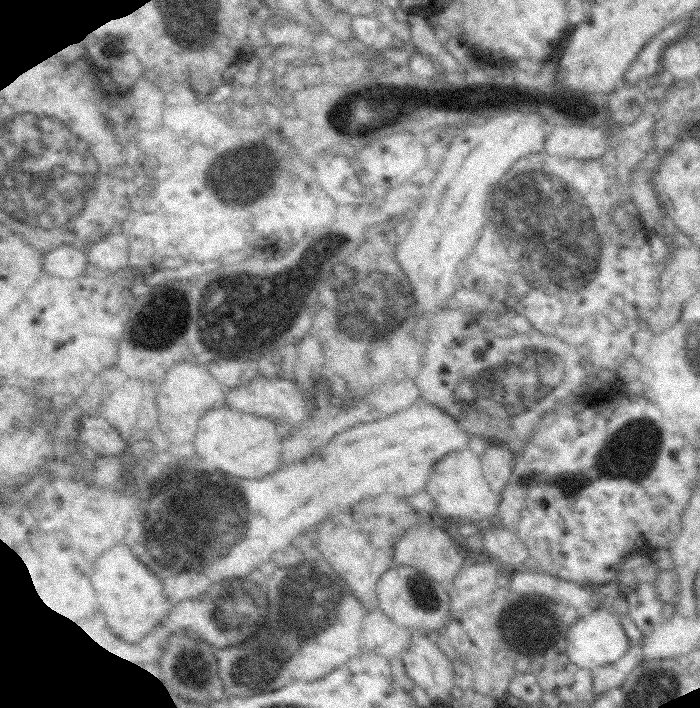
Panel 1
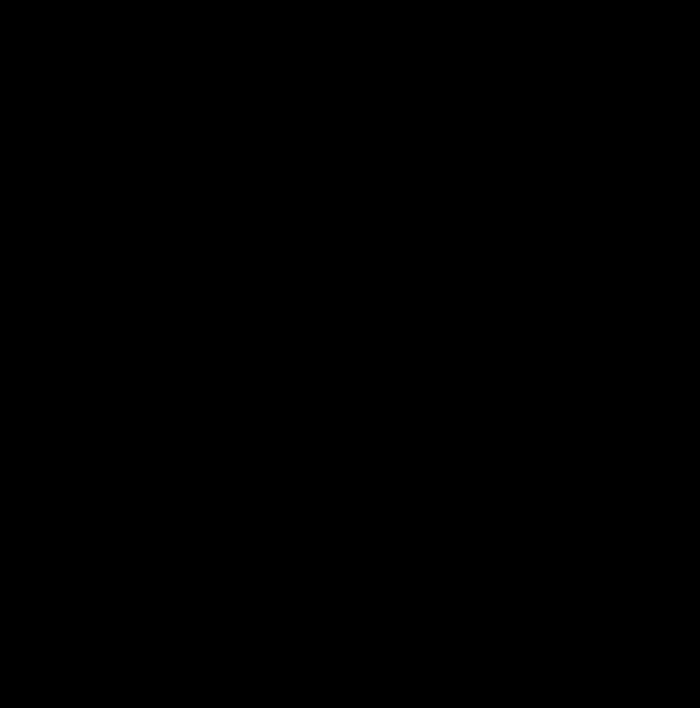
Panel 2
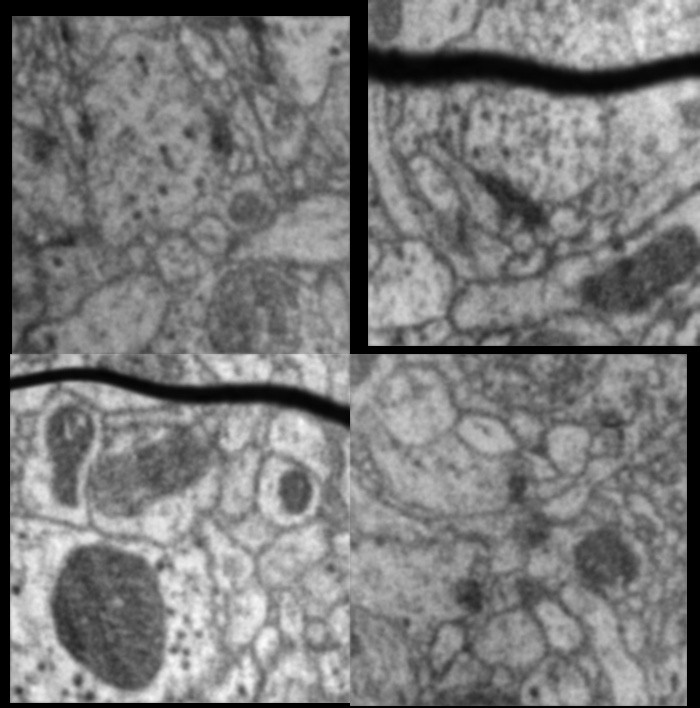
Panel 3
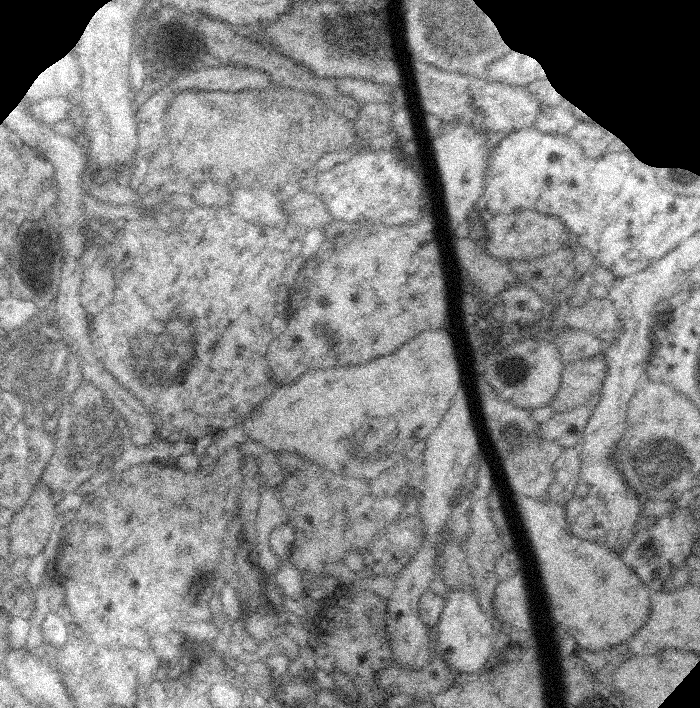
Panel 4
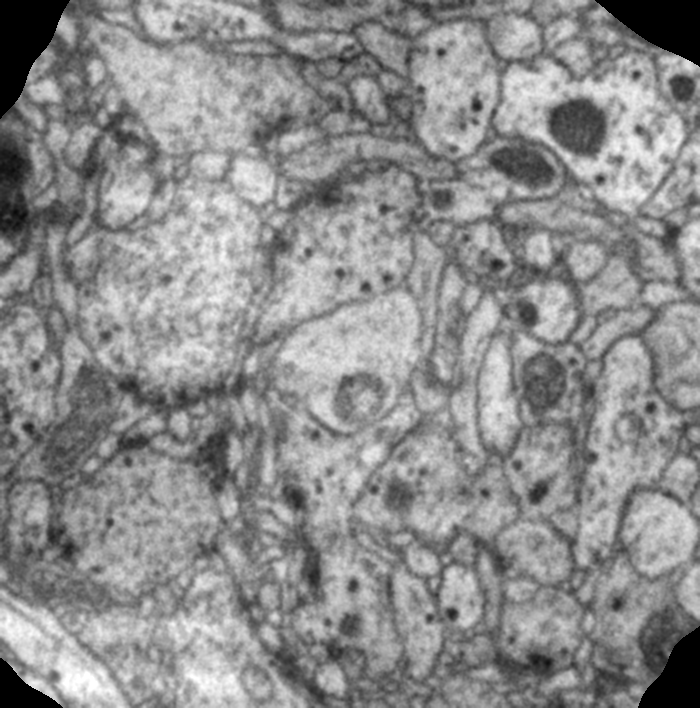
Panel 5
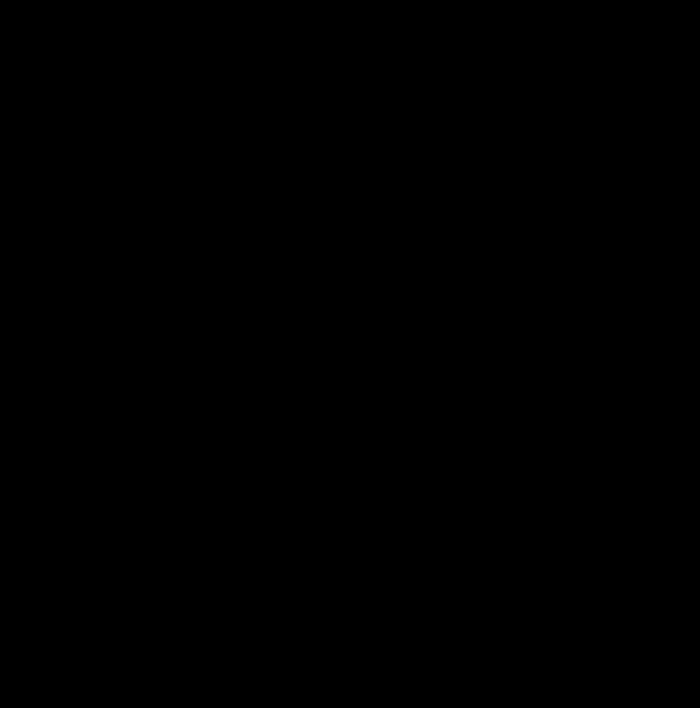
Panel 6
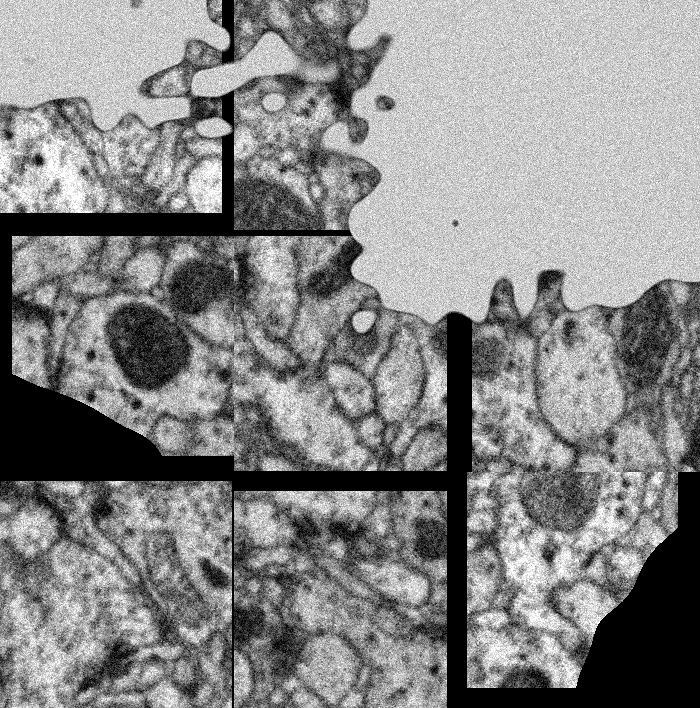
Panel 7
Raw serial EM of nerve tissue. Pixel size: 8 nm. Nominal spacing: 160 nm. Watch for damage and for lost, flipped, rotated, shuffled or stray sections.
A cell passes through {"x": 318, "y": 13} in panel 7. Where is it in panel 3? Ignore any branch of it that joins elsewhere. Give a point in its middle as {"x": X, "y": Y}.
{"x": 565, "y": 444}

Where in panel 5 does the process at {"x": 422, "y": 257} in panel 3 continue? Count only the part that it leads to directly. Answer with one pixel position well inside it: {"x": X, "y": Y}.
{"x": 614, "y": 131}

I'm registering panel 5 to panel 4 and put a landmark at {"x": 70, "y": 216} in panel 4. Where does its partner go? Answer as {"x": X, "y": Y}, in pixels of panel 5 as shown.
{"x": 42, "y": 197}

